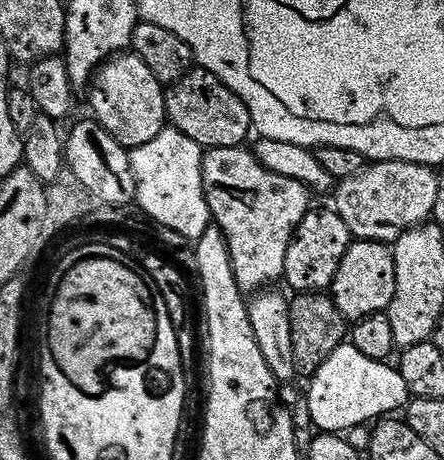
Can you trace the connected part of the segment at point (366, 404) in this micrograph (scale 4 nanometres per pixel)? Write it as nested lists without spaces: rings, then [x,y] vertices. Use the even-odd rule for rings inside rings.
[[[342,343],[323,362],[315,372],[313,383],[307,393],[307,411],[315,428],[321,433],[345,433],[347,429],[355,429],[365,423],[404,410],[411,400],[408,382],[399,369],[388,362],[375,361],[361,353],[353,343]]]

